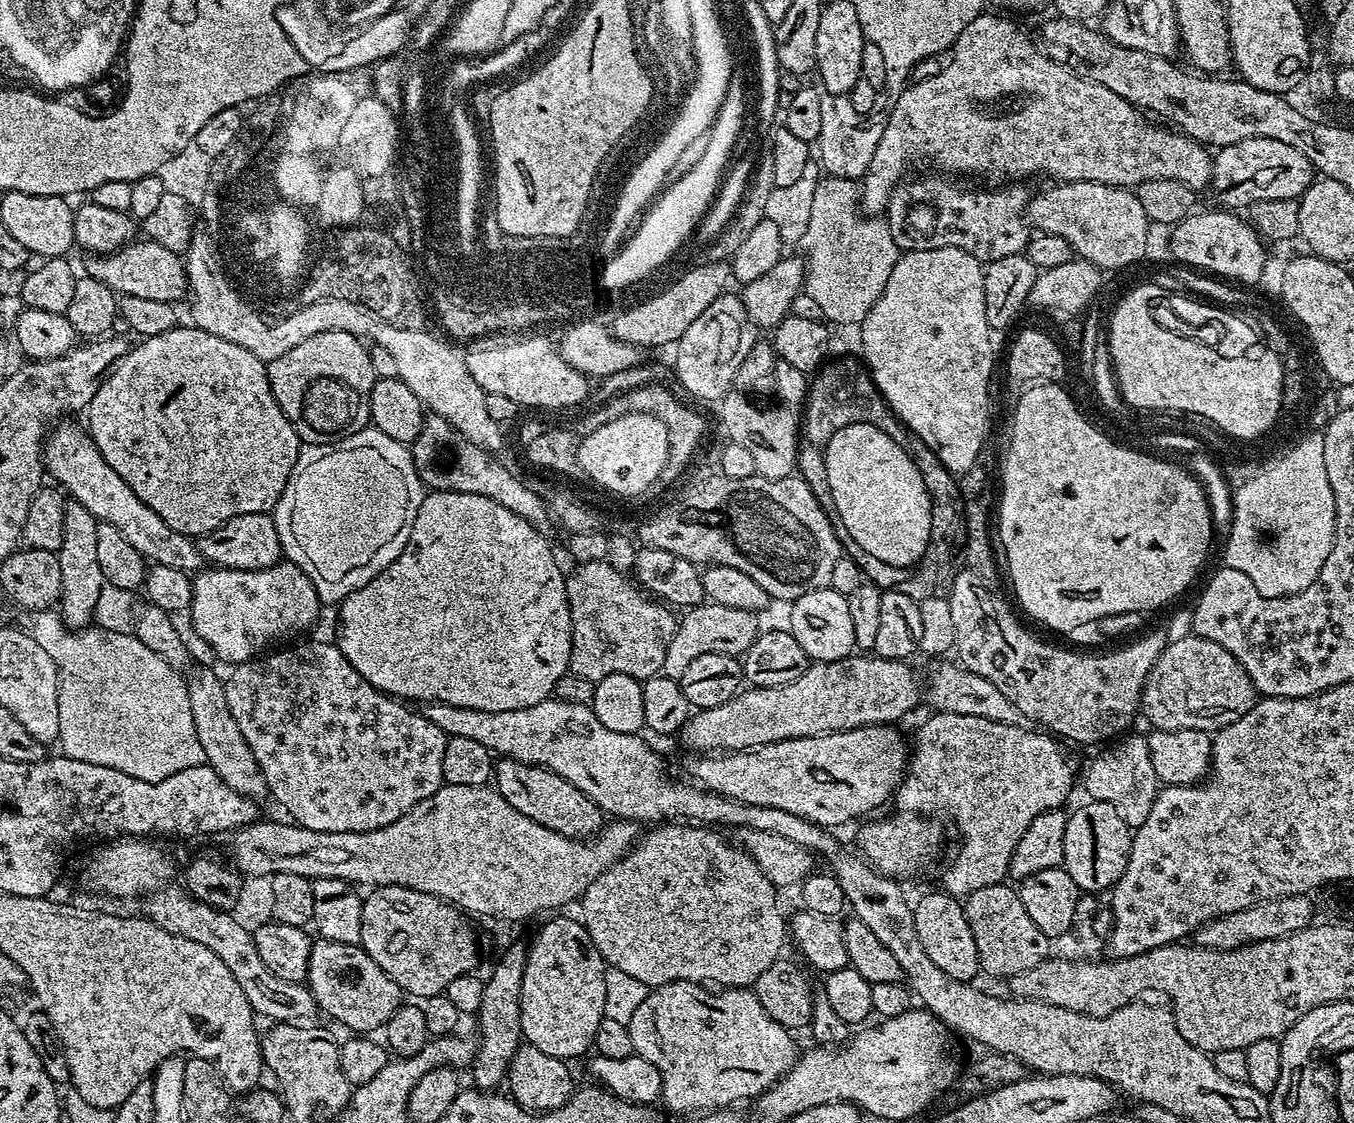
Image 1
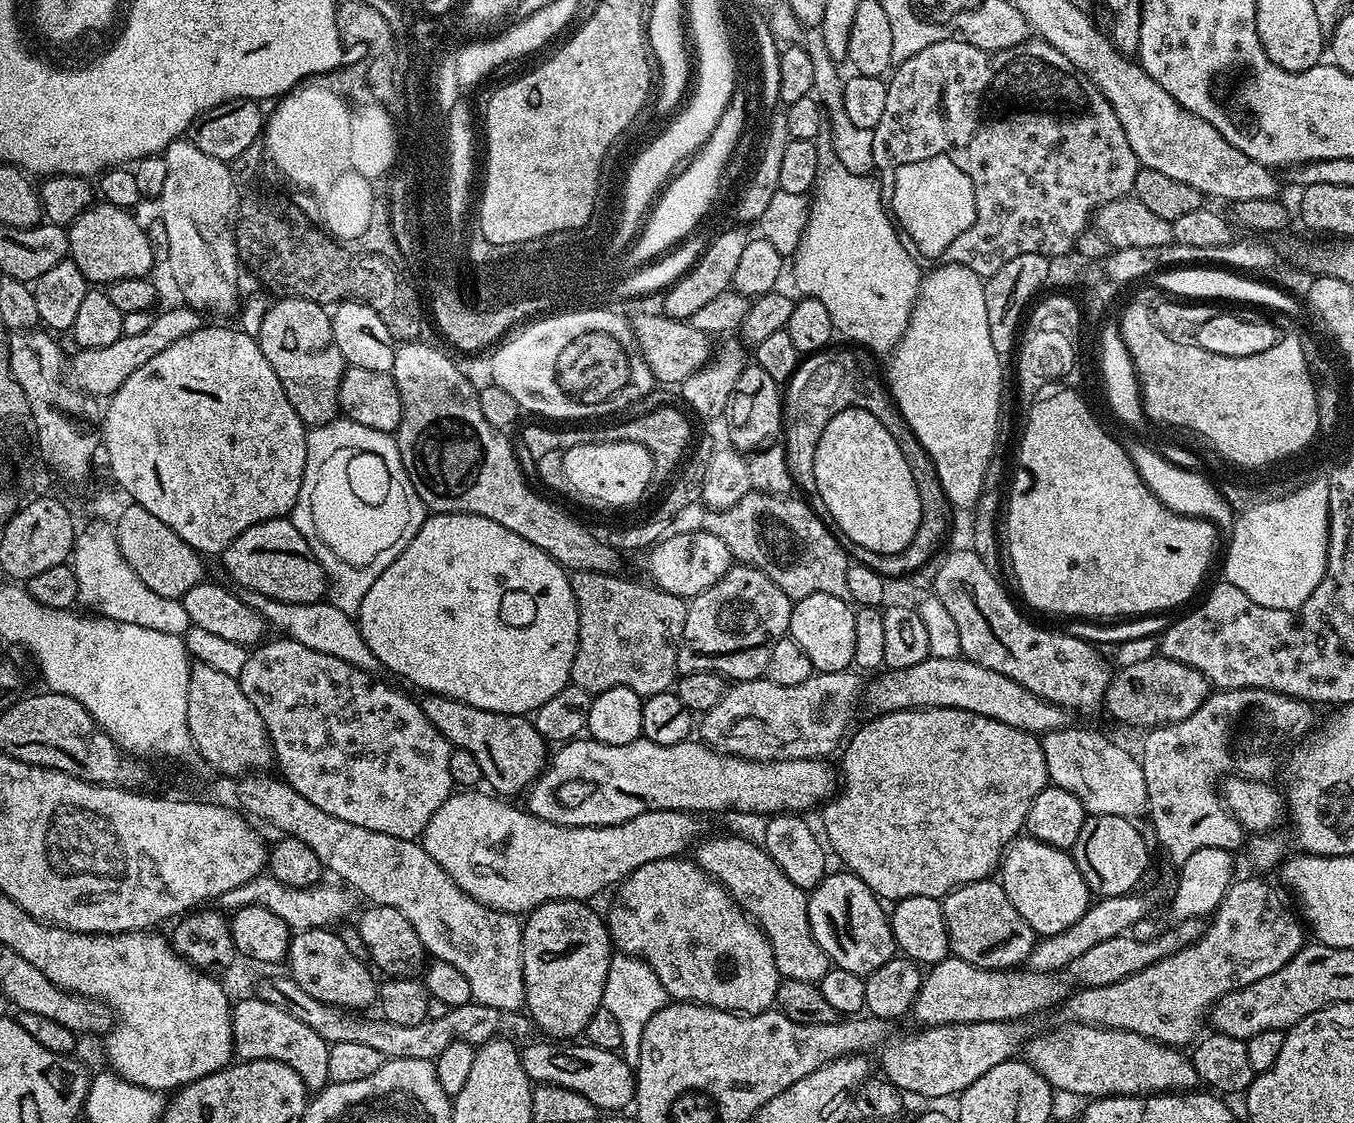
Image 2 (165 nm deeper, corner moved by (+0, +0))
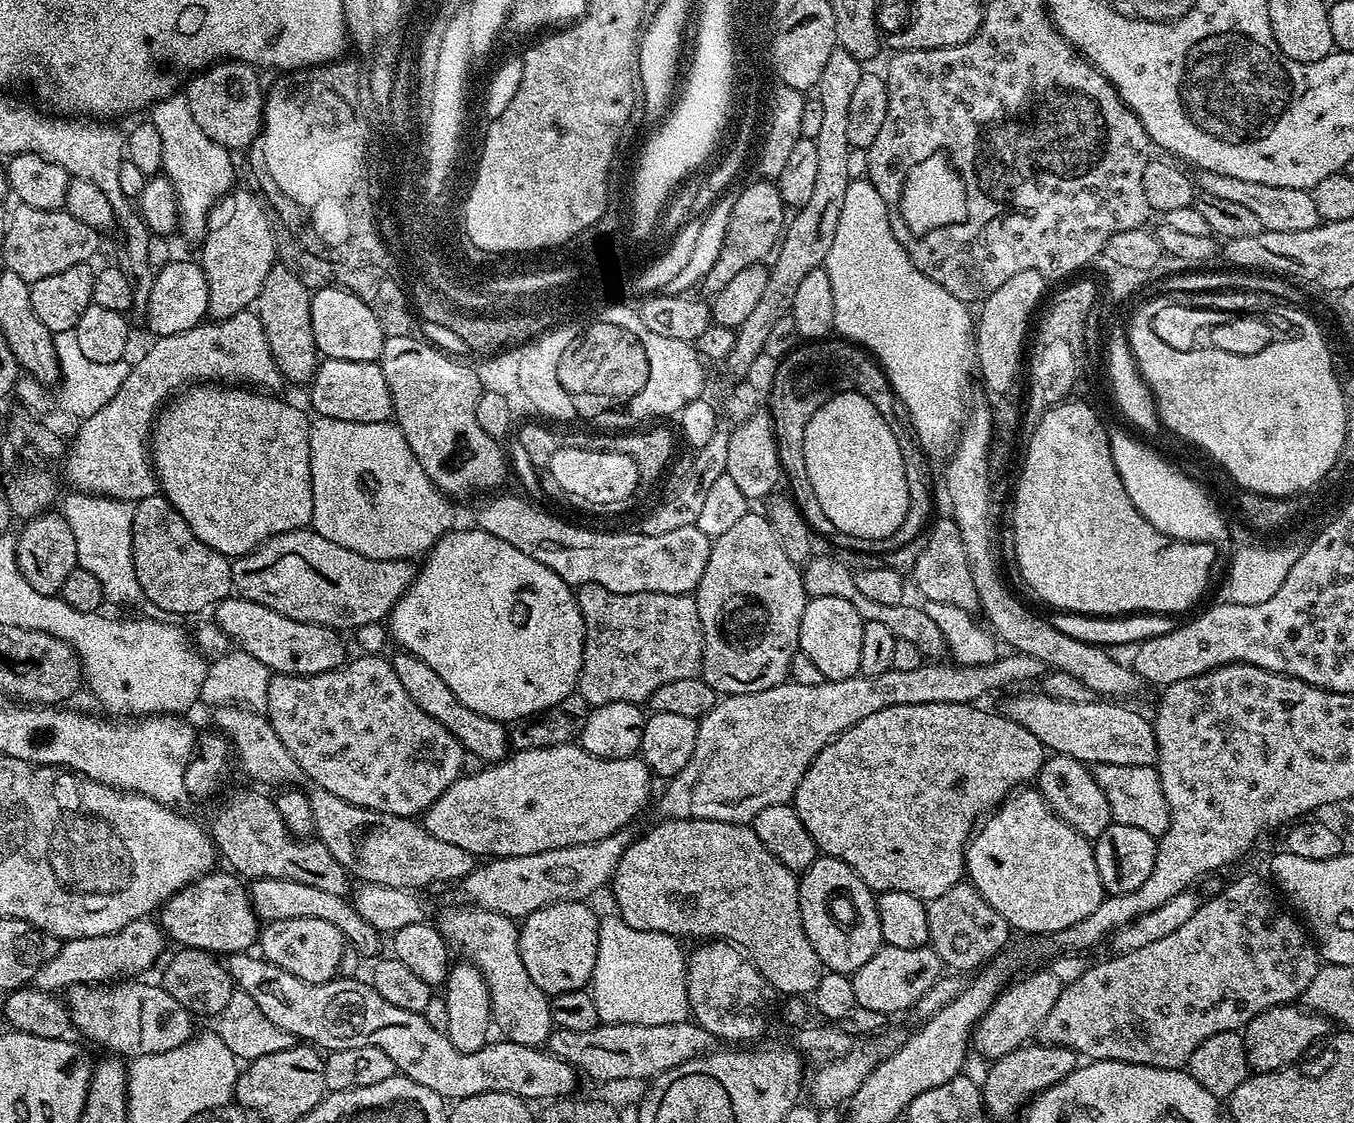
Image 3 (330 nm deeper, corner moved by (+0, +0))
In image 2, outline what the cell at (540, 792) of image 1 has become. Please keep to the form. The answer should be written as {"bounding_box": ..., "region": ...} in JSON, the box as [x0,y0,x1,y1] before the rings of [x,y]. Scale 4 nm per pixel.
{"bounding_box":[419,694,550,798],"region":[[[428,694],[423,699],[419,705],[426,718],[430,718],[432,725],[446,737],[453,749],[465,748],[474,754],[475,761],[481,766],[483,783],[489,784],[487,787],[493,793],[504,798],[516,798],[512,796],[519,792],[520,795],[527,793],[532,783],[539,780],[550,759],[550,748],[528,716],[478,710],[448,696]]]}

